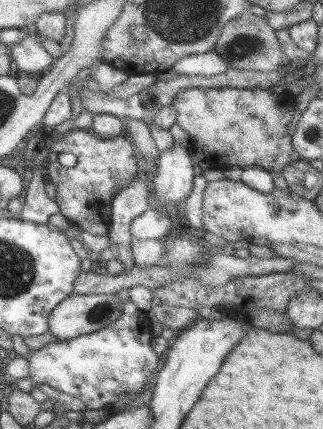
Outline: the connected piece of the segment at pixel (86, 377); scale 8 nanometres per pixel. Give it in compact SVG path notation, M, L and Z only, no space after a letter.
M122 289L115 293L123 306L122 315L114 324L90 336L58 341L32 352L29 356L30 378L36 384L48 384L80 398L90 410L138 398L162 357L154 352L155 335L151 331L150 316L136 307L128 291Z

